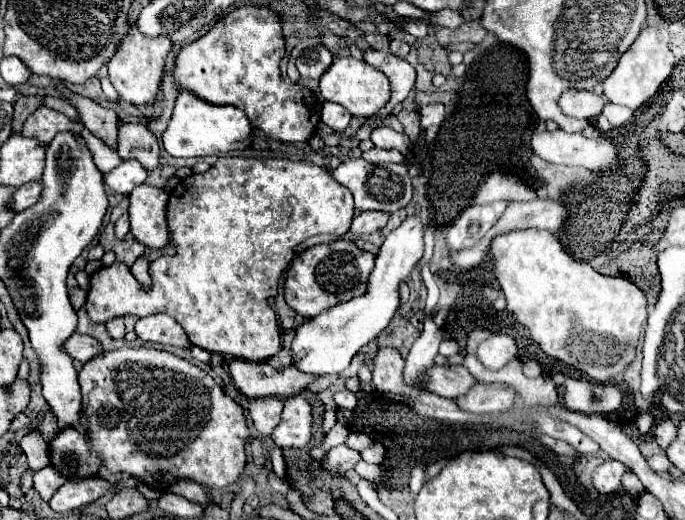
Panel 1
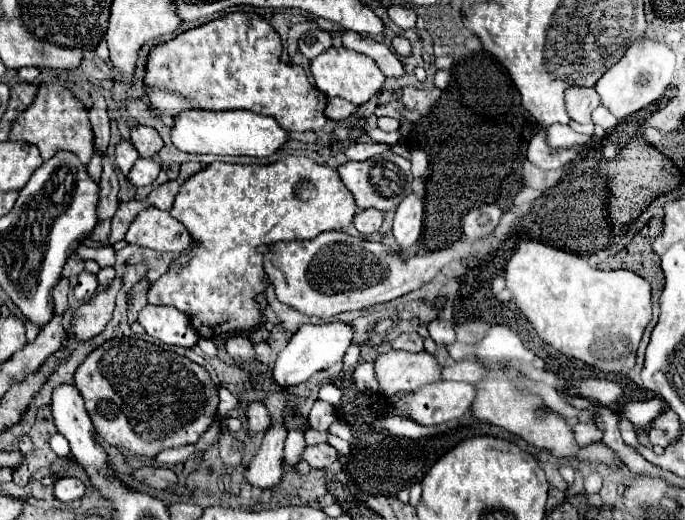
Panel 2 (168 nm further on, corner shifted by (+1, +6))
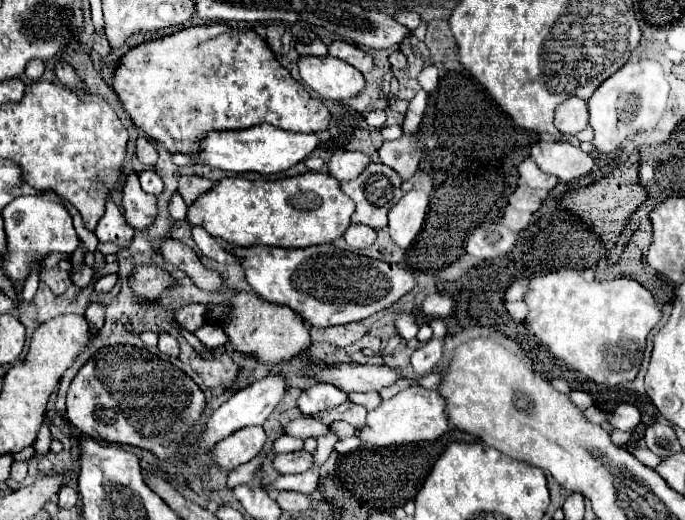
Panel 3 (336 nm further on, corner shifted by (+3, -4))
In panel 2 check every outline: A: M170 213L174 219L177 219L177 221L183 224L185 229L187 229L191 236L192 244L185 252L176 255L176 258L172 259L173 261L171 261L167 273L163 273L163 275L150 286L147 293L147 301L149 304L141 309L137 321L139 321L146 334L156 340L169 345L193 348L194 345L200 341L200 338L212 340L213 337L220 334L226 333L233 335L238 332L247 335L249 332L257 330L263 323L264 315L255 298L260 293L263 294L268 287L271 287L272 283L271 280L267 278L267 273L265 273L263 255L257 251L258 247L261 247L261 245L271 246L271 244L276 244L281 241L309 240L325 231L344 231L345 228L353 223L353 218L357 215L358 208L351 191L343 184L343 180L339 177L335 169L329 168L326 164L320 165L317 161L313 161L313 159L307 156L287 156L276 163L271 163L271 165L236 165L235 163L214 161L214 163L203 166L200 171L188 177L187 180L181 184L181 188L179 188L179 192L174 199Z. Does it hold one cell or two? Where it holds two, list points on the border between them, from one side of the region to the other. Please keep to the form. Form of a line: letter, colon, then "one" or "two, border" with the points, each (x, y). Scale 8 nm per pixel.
A: two, border (149, 304), (172, 305), (182, 311), (200, 337)

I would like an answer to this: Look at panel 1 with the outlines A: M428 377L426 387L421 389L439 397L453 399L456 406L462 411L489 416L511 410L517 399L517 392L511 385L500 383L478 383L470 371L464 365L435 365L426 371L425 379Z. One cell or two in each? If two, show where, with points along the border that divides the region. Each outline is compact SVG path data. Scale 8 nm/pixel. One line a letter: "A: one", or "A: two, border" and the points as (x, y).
A: two, border (476, 381), (465, 393), (459, 394), (453, 399)

